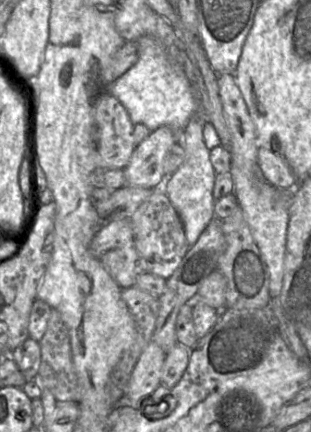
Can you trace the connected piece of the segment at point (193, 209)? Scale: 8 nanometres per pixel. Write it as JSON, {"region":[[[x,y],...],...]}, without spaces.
{"region":[[[199,110],[188,122],[182,133],[182,147],[185,159],[182,165],[171,176],[166,178],[162,188],[177,211],[185,231],[189,246],[194,245],[209,222],[215,217],[213,188],[216,172],[210,161],[210,150],[203,137],[205,118]]]}

